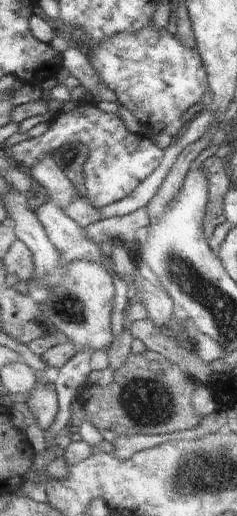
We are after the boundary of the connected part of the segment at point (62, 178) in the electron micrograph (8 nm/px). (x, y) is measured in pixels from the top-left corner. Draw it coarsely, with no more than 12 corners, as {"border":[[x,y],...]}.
{"border":[[53,155],[32,165],[30,175],[60,209],[80,199]]}

